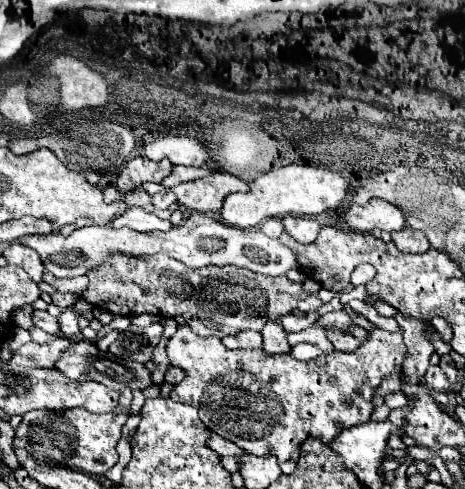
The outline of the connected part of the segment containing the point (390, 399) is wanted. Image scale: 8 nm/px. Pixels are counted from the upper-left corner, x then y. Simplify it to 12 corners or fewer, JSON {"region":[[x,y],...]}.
{"region":[[402,392],[388,394],[384,404],[390,410],[404,408],[406,396]]}

